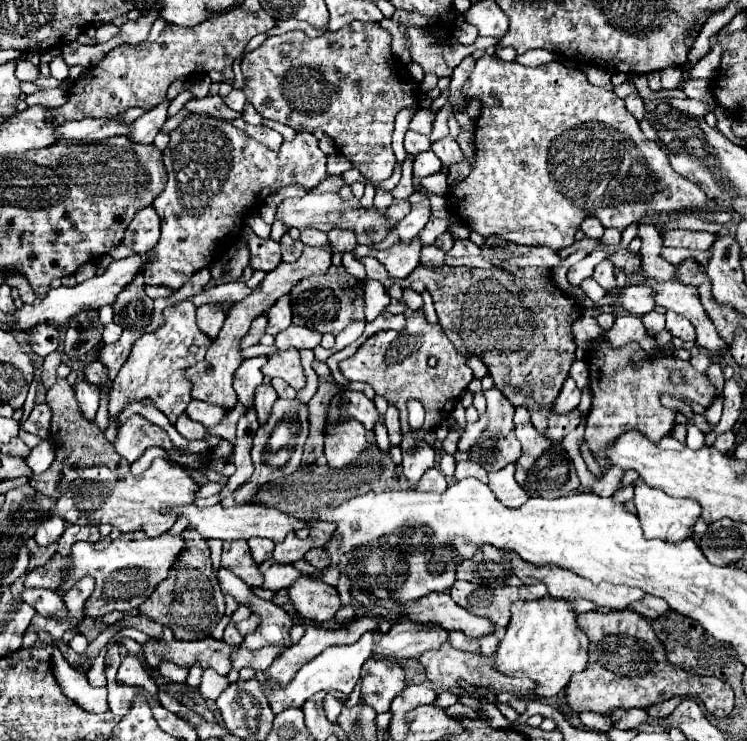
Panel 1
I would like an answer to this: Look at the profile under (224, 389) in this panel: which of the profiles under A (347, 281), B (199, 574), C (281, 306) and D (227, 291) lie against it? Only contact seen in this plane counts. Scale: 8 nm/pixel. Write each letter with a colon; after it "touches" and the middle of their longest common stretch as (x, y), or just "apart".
A: touches (307, 277)
B: apart
C: touches (275, 301)
D: touches (244, 296)

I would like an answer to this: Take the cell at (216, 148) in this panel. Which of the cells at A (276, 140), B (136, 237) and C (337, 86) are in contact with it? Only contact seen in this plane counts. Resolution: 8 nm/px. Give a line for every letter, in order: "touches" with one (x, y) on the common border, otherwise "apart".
A: touches (255, 139)
B: touches (161, 225)
C: touches (305, 129)

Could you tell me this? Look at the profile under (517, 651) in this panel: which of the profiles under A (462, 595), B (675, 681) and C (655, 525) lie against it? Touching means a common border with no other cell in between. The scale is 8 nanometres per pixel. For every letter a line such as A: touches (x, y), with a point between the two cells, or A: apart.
A: touches (522, 599)
B: touches (588, 649)
C: apart

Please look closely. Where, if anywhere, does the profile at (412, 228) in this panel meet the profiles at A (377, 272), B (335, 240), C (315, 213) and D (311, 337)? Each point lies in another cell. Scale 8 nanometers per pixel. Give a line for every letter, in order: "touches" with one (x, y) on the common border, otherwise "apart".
A: apart
B: apart
C: touches (403, 217)
D: apart

